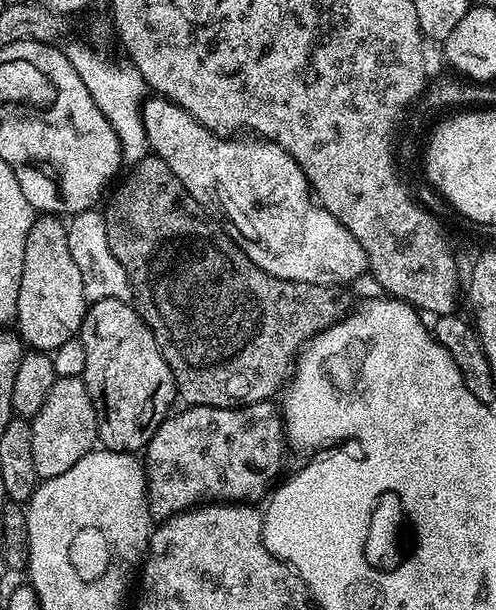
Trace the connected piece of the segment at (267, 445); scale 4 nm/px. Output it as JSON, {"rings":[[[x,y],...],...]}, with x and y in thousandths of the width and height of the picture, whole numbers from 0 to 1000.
{"rings":[[[538,656],[486,664],[480,670],[385,664],[367,672],[367,677],[351,675],[335,684],[288,743],[302,843],[331,851],[407,825],[510,825],[516,815],[532,816],[544,797],[560,787],[558,774],[575,756],[579,738],[565,669],[548,656]]]}

